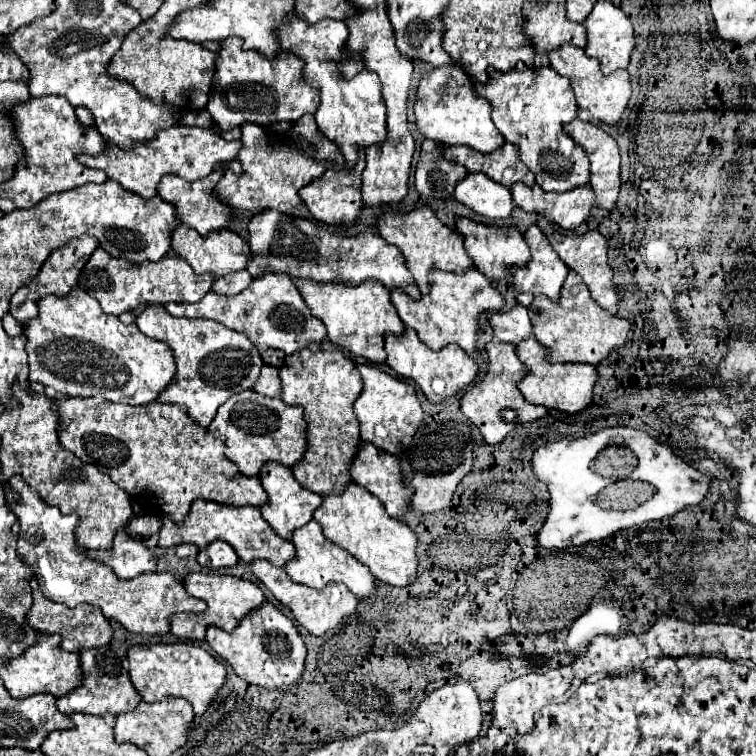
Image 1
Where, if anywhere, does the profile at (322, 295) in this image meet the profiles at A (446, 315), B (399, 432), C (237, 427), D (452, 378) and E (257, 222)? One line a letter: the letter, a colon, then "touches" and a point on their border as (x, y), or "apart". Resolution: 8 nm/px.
A: touches (396, 309)
B: touches (369, 363)
C: apart
D: touches (394, 335)
E: touches (347, 284)

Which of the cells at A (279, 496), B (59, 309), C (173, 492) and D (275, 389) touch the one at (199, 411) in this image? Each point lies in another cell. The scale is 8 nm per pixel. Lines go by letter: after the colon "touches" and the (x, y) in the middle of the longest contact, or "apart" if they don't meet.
A: apart
B: touches (171, 350)
C: touches (186, 411)
D: touches (258, 376)

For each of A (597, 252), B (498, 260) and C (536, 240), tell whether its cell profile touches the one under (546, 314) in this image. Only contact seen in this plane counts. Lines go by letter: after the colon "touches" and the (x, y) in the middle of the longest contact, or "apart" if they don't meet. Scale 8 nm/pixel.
A: touches (590, 294)
B: apart
C: touches (560, 291)

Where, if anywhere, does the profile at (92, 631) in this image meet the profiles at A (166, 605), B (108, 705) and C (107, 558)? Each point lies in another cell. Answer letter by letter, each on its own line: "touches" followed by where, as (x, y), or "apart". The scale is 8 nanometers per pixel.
A: touches (66, 604)
B: touches (93, 647)
C: apart

